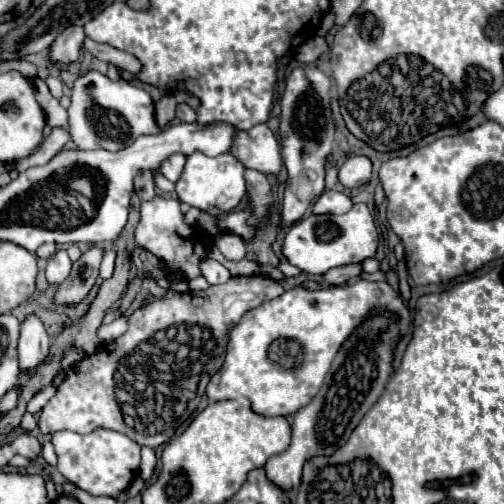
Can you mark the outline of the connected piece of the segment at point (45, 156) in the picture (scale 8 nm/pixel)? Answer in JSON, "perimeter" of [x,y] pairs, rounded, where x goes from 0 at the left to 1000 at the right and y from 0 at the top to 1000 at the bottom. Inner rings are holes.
{"perimeter":[[[103,254],[99,270],[79,286],[79,294],[67,306],[60,306],[56,313],[36,317],[28,325],[28,333],[36,341],[44,341],[48,333],[60,333],[60,329],[71,329],[71,325],[91,325],[107,306],[115,306],[127,294],[127,286],[135,278],[139,278],[139,262],[131,254]]]}

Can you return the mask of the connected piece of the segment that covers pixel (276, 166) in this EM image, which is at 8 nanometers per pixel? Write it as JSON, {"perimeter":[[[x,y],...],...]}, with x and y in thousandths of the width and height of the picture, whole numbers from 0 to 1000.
{"perimeter":[[[512,246],[488,262],[468,258],[456,306],[488,333],[504,333],[524,345],[552,345],[560,329],[556,286],[528,246]]]}

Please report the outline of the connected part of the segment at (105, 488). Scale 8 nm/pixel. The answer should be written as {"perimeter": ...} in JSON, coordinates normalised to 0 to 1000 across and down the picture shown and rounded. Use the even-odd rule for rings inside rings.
{"perimeter":[[[198,849],[179,861],[151,861],[123,853],[103,861],[103,881],[115,901],[115,933],[131,952],[187,984],[234,984],[274,944],[278,885],[238,857]]]}

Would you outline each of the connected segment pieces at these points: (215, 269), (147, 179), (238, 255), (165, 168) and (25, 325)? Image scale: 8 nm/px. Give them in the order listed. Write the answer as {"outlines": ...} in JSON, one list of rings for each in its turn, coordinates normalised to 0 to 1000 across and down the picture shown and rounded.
{"outlines":[[[[409,512],[409,516],[397,524],[397,532],[401,532],[401,548],[405,548],[417,563],[444,563],[444,560],[452,560],[452,556],[460,552],[460,544],[456,544],[437,520],[429,520],[429,516],[421,516],[421,512]]],[[[282,337],[270,345],[266,353],[266,369],[270,381],[278,385],[282,397],[302,397],[302,389],[310,389],[310,369],[306,369],[306,349],[298,337]]],[[[440,464],[433,472],[433,496],[444,496],[448,516],[480,516],[488,508],[484,476],[468,464]]],[[[341,306],[337,313],[329,313],[329,317],[321,321],[317,341],[321,341],[333,357],[349,361],[353,349],[357,349],[357,341],[361,341],[361,333],[365,333],[365,321],[369,321],[369,310],[365,310],[365,306]]],[[[56,623],[40,643],[40,679],[36,679],[36,706],[40,730],[63,746],[75,722],[95,706],[99,667],[71,623]]]]}

